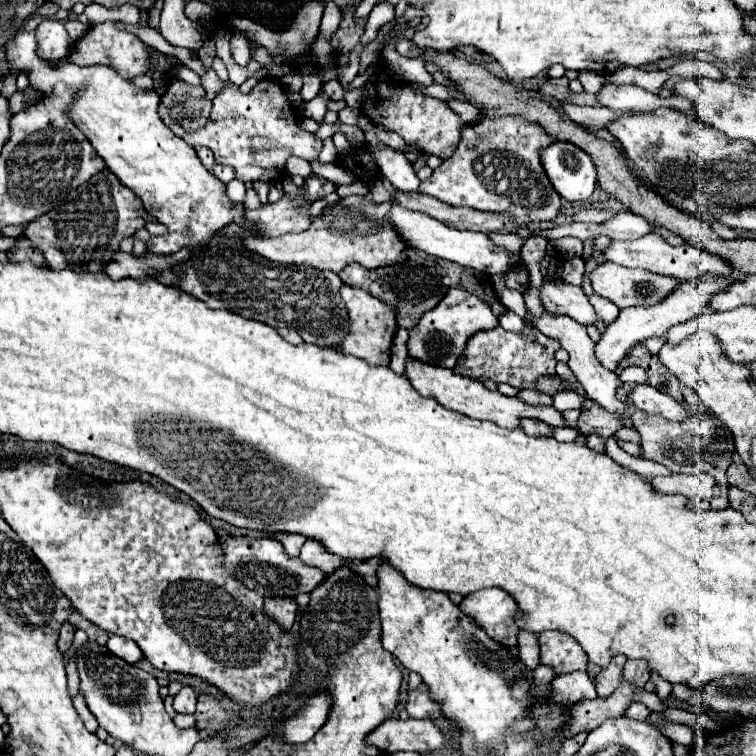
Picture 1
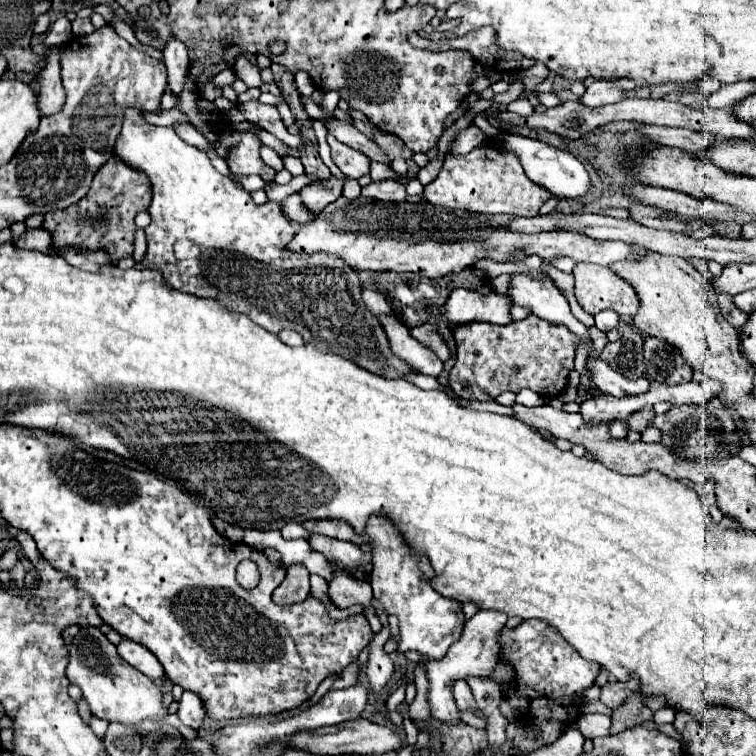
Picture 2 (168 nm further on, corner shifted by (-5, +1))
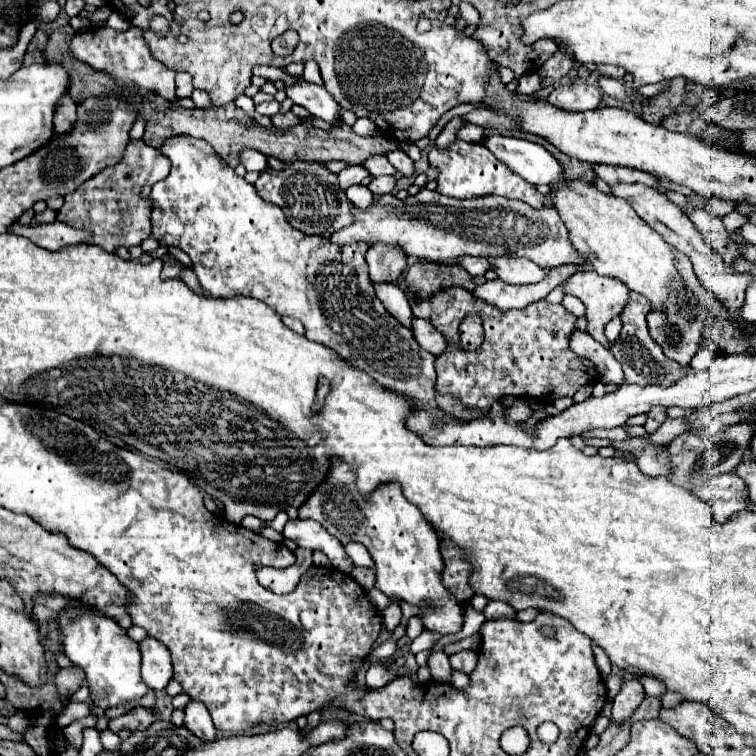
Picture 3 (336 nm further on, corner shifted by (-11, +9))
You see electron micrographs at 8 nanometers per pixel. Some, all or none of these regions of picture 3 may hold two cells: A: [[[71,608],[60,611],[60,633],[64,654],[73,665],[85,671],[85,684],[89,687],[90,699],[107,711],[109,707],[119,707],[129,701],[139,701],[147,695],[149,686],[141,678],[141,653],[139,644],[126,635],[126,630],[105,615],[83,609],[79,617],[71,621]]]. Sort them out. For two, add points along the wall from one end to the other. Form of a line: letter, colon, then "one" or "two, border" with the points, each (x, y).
A: one

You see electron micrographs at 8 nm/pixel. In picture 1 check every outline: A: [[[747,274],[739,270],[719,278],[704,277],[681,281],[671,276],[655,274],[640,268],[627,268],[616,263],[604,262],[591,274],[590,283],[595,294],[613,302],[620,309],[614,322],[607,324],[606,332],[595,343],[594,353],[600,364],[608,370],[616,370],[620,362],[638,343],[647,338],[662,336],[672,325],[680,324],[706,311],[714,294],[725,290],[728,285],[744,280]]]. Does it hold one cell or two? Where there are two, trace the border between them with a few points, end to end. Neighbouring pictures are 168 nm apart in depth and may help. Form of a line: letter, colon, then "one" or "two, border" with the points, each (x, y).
A: two, border (681, 281), (673, 291), (658, 303), (650, 306), (639, 305), (620, 309)

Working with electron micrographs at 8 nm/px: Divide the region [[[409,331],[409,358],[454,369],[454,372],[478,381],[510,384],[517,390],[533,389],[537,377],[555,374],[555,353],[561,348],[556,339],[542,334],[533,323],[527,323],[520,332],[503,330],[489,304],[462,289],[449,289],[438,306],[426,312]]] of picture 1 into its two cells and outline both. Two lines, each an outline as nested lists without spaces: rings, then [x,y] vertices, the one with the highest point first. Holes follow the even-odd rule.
[[[449,289],[444,299],[439,302],[436,308],[426,312],[418,321],[418,324],[410,329],[408,338],[408,357],[414,360],[420,360],[426,364],[446,369],[453,369],[459,356],[463,354],[463,348],[468,343],[468,339],[474,334],[482,331],[494,330],[499,325],[499,317],[494,316],[489,304],[483,302],[478,296],[462,289]]]
[[[527,323],[520,332],[503,330],[498,325],[494,330],[478,332],[469,338],[453,369],[462,376],[478,381],[494,380],[496,383],[510,384],[517,390],[533,389],[533,381],[537,377],[555,374],[555,353],[559,348],[560,343],[556,339],[542,334],[533,323]]]

